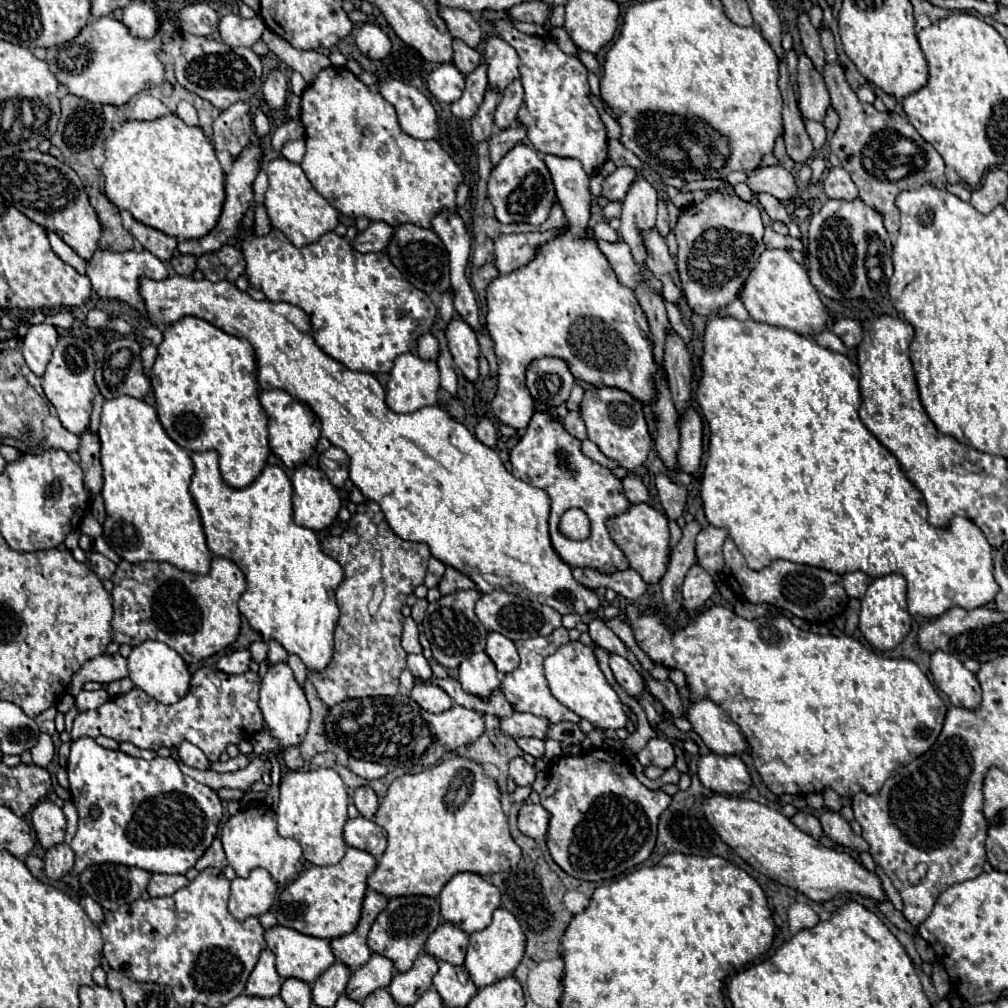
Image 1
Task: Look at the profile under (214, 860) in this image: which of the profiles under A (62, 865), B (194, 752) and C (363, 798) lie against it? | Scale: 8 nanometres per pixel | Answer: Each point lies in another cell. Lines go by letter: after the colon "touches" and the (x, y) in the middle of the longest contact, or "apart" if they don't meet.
A: apart
B: apart
C: apart

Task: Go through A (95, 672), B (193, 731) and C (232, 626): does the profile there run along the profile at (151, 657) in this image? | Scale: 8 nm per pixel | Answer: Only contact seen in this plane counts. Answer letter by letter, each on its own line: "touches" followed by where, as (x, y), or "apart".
A: touches (126, 666)
B: touches (161, 702)
C: touches (168, 646)

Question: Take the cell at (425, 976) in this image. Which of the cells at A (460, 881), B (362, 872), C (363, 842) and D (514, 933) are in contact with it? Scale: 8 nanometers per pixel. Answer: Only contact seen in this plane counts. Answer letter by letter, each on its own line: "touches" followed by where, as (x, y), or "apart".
A: apart
B: apart
C: apart
D: apart

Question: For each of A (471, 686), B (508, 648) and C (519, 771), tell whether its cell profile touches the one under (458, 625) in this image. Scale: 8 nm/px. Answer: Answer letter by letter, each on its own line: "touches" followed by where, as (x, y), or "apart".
A: touches (468, 657)
B: touches (485, 640)
C: apart

